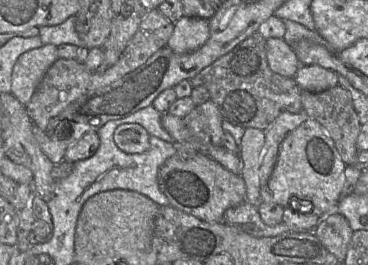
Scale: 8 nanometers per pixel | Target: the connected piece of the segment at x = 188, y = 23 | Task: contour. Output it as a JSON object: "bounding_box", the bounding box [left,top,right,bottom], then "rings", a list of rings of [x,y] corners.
{"bounding_box":[167,16,209,54],"rings":[[[183,16],[174,23],[167,47],[177,54],[186,54],[202,47],[209,37],[209,20]]]}

